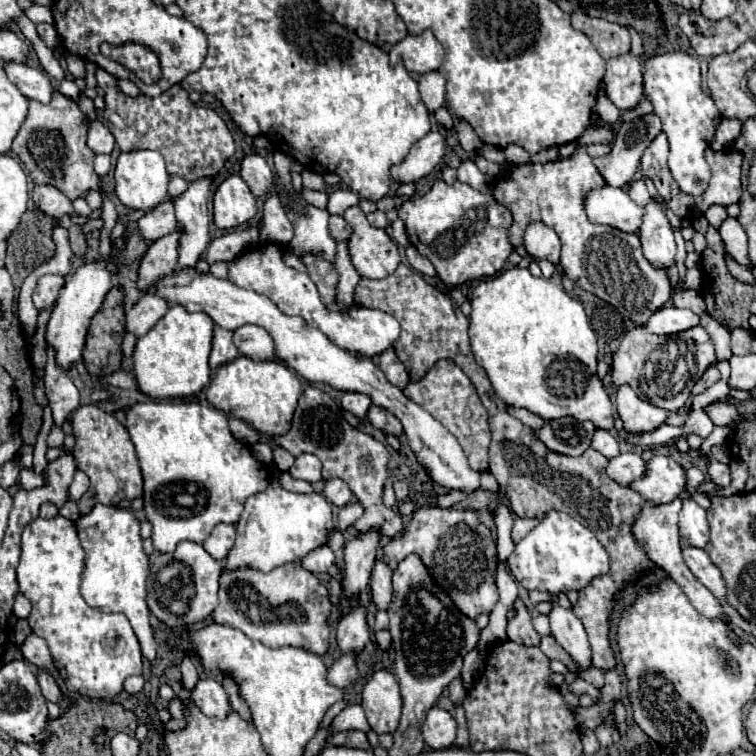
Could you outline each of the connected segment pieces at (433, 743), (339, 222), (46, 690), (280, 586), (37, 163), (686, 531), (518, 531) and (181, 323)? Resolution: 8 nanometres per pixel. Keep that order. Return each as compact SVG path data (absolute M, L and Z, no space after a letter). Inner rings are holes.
M434 706L426 714L426 720L422 726L422 736L424 736L424 742L432 750L450 748L456 738L456 720L452 718L450 712Z
M330 216L330 232L334 234L334 238L340 240L348 240L350 236L350 226L346 224L346 220L342 216Z
M44 668L38 670L38 684L40 684L42 696L44 696L46 700L50 700L50 702L58 702L58 700L60 700L62 690L60 690L58 682L54 680L54 676L52 676L48 670L44 670Z
M288 562L272 572L260 572L254 568L222 570L218 598L220 604L212 612L214 622L238 628L248 638L254 638L264 646L298 646L318 656L326 654L330 648L328 588L300 562Z
M54 90L50 104L28 100L28 116L18 136L14 138L12 154L28 170L34 184L50 182L52 186L58 186L58 190L62 190L70 200L74 200L78 196L86 196L86 192L90 190L98 190L100 180L92 168L92 160L96 154L86 146L86 130L86 114L74 100Z
M684 500L680 510L680 542L704 548L710 536L710 526L706 520L706 510L700 508L694 500Z
M516 518L514 520L514 530L512 530L514 542L520 542L536 524L538 524L536 518Z
M172 304L168 312L136 342L134 374L138 388L150 398L178 398L200 392L210 382L208 356L212 348L214 322L204 312L188 312L180 304Z

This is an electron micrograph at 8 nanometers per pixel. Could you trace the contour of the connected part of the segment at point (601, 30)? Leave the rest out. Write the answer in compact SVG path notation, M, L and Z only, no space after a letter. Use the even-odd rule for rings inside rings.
M574 12L572 26L584 32L602 58L612 58L630 52L630 32L624 26L606 22L602 18L590 18L588 14Z

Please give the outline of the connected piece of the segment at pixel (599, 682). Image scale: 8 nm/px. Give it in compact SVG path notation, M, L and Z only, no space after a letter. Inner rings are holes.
M590 668L590 670L582 672L580 676L582 676L586 682L590 682L592 686L596 686L596 688L602 688L602 686L604 686L604 672L598 670L598 668Z

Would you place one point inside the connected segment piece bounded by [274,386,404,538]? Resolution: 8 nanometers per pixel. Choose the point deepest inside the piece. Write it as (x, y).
(352, 455)

